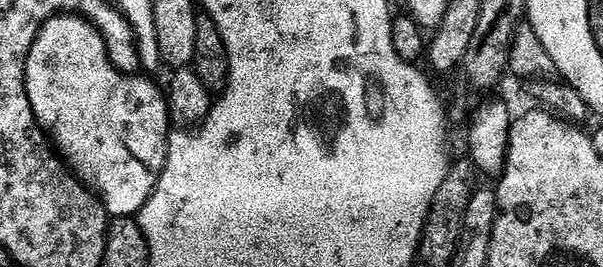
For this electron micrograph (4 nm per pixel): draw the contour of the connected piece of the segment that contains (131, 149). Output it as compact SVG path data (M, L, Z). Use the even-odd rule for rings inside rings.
M55 16L49 22L41 27L37 34L37 39L33 42L33 47L29 50L29 58L25 61L25 88L24 93L27 95L27 106L35 119L36 125L46 130L48 141L55 147L56 153L63 159L66 167L72 170L90 190L96 192L101 203L105 205L105 212L110 219L114 218L131 218L140 215L145 206L145 201L153 194L154 187L157 186L157 180L163 168L165 167L165 156L169 152L169 135L171 125L169 126L169 116L171 109L169 107L166 95L147 79L142 76L126 76L117 71L108 58L105 50L104 40L100 32L92 23L86 21L80 16Z

